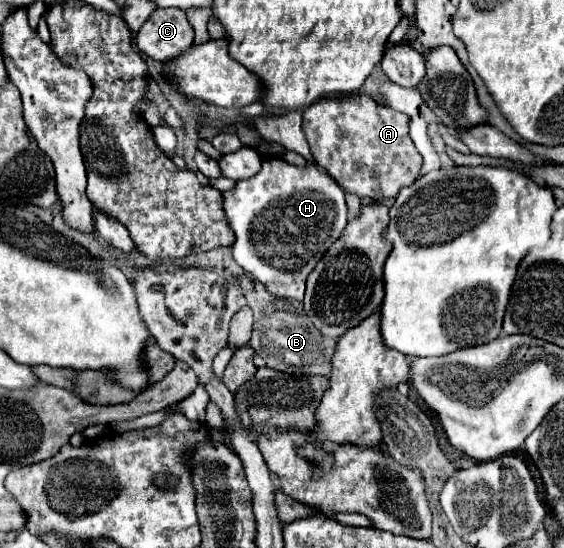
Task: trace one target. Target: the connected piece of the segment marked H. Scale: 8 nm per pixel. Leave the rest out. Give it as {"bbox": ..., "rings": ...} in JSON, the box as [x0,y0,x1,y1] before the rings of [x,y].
{"bbox":[223,157,347,301],"rings":[[[265,157],[263,167],[255,177],[239,181],[231,191],[223,191],[223,211],[235,233],[235,243],[231,245],[233,259],[257,281],[261,281],[271,295],[297,301],[303,301],[307,275],[315,269],[315,263],[341,235],[347,223],[345,193],[329,173],[319,169],[315,163],[295,167],[279,157]]]}

